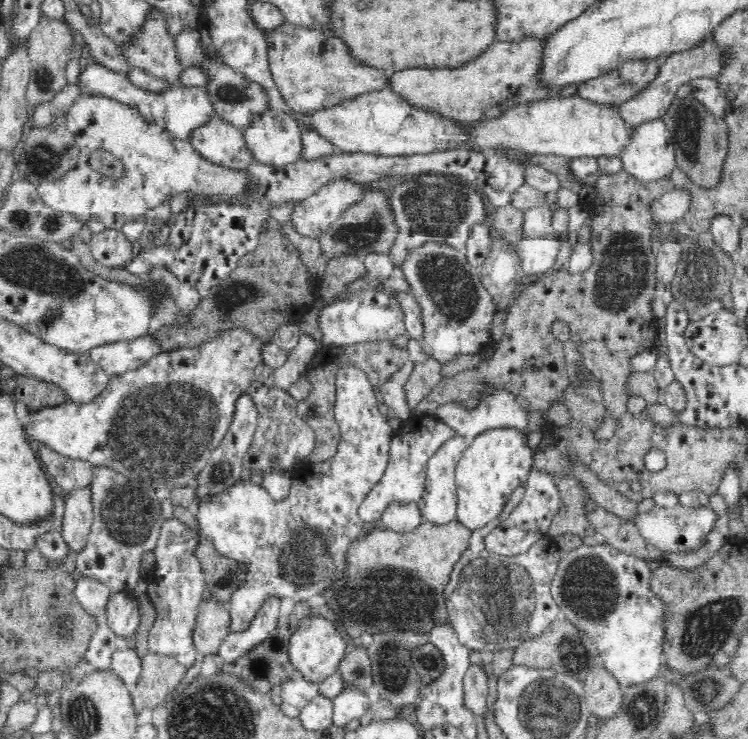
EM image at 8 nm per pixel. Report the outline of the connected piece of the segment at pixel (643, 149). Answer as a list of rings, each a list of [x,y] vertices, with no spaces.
[[[661,119],[635,128],[635,138],[624,155],[624,170],[648,182],[675,177],[677,162],[674,144]]]

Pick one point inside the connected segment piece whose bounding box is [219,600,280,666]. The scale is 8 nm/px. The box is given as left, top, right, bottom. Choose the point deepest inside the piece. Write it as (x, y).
(236, 646)

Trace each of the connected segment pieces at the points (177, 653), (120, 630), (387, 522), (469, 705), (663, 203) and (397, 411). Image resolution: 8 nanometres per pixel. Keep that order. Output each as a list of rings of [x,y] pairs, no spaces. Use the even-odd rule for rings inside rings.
[[[175,519],[166,520],[161,528],[157,541],[156,568],[152,572],[154,582],[148,584],[149,600],[156,610],[156,621],[148,635],[148,648],[150,653],[172,657],[186,669],[194,666],[199,658],[192,642],[192,630],[196,624],[196,610],[202,602],[204,580],[202,580],[201,566],[194,557],[196,534],[190,532],[184,525]]]
[[[110,592],[106,599],[104,614],[108,627],[121,639],[134,637],[140,622],[137,598],[130,592]]]
[[[418,502],[395,503],[386,508],[381,520],[384,529],[402,534],[416,530],[424,522]]]
[[[470,665],[463,676],[463,705],[478,721],[488,714],[488,681],[482,667]]]
[[[679,188],[667,190],[662,194],[656,195],[648,204],[646,211],[650,222],[674,222],[678,221],[689,207],[689,198],[687,192]]]
[[[409,360],[398,374],[394,374],[386,384],[378,388],[380,401],[388,406],[390,415],[400,418],[402,422],[415,415],[408,403],[408,391],[406,391],[406,384],[410,382],[415,366],[416,361]]]

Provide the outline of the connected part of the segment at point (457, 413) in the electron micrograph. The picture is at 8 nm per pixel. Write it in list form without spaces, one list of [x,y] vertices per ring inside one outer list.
[[[492,382],[484,384],[484,388],[482,388],[480,396],[476,398],[474,406],[462,404],[460,400],[446,402],[446,404],[441,404],[435,414],[444,422],[448,423],[448,425],[454,427],[457,433],[467,437],[468,444],[469,441],[483,430],[499,426],[514,426],[526,429],[528,424],[525,409],[520,407],[516,402],[516,394],[504,387],[500,387],[500,385],[496,387],[496,384]]]

